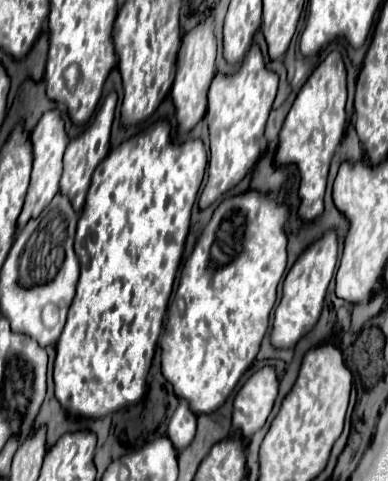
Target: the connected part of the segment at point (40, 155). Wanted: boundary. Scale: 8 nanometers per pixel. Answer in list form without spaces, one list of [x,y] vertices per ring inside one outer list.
[[[51,109],[51,111],[43,113],[37,127],[31,131],[33,171],[31,171],[31,183],[29,183],[29,189],[27,189],[25,205],[23,205],[23,211],[19,215],[17,227],[25,225],[25,221],[29,221],[31,217],[37,217],[37,213],[41,213],[45,209],[45,205],[49,205],[53,195],[59,191],[59,177],[61,177],[61,167],[63,167],[61,159],[63,159],[63,151],[65,151],[67,141],[69,141],[69,137],[65,133],[65,125],[63,125],[63,119],[61,119],[59,111]]]

